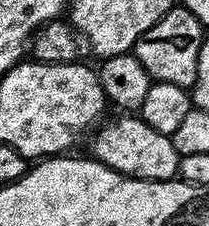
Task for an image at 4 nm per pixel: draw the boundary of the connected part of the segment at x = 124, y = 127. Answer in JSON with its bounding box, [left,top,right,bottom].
[89,115,179,181]

